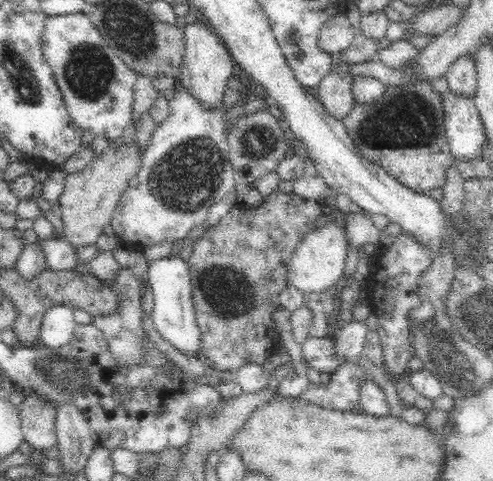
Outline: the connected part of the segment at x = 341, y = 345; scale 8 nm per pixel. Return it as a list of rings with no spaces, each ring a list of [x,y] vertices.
[[[352,319],[350,322],[344,322],[334,344],[336,354],[346,363],[350,363],[353,360],[358,361],[362,356],[366,335],[371,332],[368,327],[367,319]]]

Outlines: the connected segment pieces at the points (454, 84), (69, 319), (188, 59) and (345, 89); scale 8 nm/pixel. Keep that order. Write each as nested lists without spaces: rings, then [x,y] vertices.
[[[476,54],[458,56],[450,64],[448,72],[449,91],[474,98],[477,88]]]
[[[54,305],[43,315],[39,336],[41,344],[51,349],[68,344],[76,325],[73,307]]]
[[[202,18],[182,28],[185,54],[181,66],[183,87],[207,110],[220,111],[222,98],[227,90],[227,81],[232,77],[233,60],[222,39],[218,37]]]
[[[336,65],[318,86],[318,101],[336,120],[342,121],[356,104],[351,92],[354,76],[350,72],[350,66],[352,65]]]

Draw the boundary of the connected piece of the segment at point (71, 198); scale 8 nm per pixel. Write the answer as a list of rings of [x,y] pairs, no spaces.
[[[110,141],[106,152],[100,158],[93,161],[81,171],[63,174],[65,187],[58,196],[56,203],[59,206],[61,222],[64,226],[64,237],[73,246],[93,245],[111,220],[122,196],[129,187],[132,178],[138,174],[141,166],[140,151],[136,144],[127,148],[124,144],[117,147]]]

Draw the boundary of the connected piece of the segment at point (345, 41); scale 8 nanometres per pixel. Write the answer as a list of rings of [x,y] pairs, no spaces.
[[[341,12],[332,16],[320,30],[319,46],[326,53],[336,56],[346,50],[359,32],[354,29],[346,14]]]

